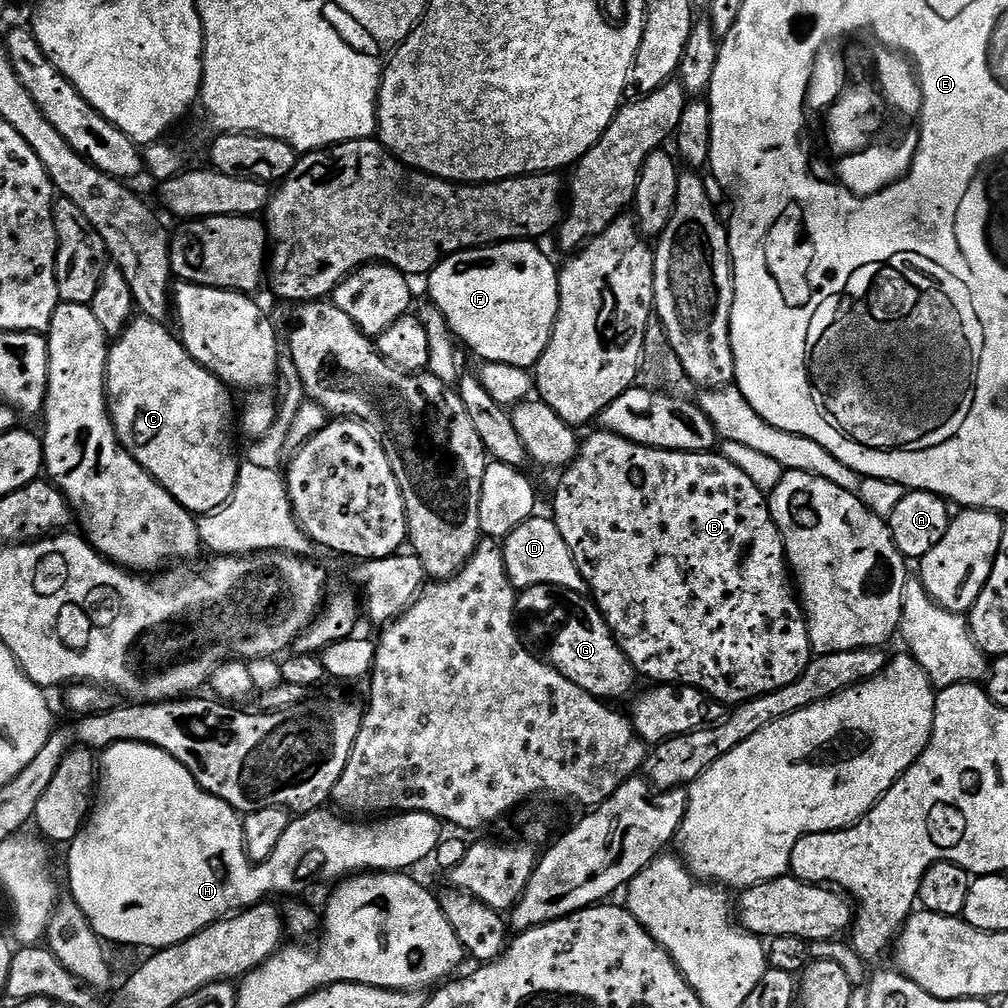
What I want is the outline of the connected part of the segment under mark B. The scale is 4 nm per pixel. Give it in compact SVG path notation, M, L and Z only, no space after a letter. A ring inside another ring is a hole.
M597 430L593 436L588 436L585 440L583 437L576 459L563 469L561 476L564 477L561 478L560 485L556 488L556 497L552 500L558 530L562 530L562 538L566 538L566 546L570 546L570 554L574 554L574 562L578 562L578 570L582 570L582 578L588 583L591 599L610 626L612 636L643 679L645 676L652 680L648 682L655 682L660 686L697 688L725 706L739 706L745 700L753 700L756 696L782 690L782 686L790 686L790 682L794 682L808 669L814 653L801 601L794 595L794 588L790 583L784 539L780 536L768 508L769 497L738 466L715 451L671 452L661 448L647 448L613 432Z

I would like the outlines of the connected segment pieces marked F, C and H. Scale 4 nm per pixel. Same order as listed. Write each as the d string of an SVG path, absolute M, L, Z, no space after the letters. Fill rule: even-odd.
M505 240L503 244L489 244L479 248L469 248L463 252L456 252L453 256L445 256L426 277L428 292L432 295L431 303L446 318L448 328L452 331L453 337L461 345L464 344L476 356L481 356L481 361L490 364L505 364L506 366L518 366L529 370L535 369L536 363L542 358L542 354L548 349L548 343L554 330L554 322L560 305L560 273L557 265L552 265L552 260L540 249L539 243L531 240Z
M147 318L133 319L132 323L115 337L114 343L108 349L108 369L104 371L104 387L108 394L108 412L112 416L112 425L116 431L120 445L131 454L142 467L164 487L186 511L193 514L217 512L232 496L236 479L240 473L241 461L236 460L236 448L232 445L232 396L229 385L219 380L213 372L208 372L191 356L175 335L172 336L164 329L165 325L159 320Z
M138 742L111 744L109 748L103 749L98 760L98 791L94 796L94 807L84 829L72 839L72 843L67 849L67 852L69 851L68 884L72 887L71 899L75 900L77 906L82 910L82 914L86 914L90 926L98 933L101 941L109 942L108 940L113 940L116 944L133 944L136 948L159 950L186 942L194 934L206 930L211 924L237 912L242 912L245 908L252 908L255 904L263 904L269 898L272 898L275 892L288 898L300 898L305 895L303 892L308 892L311 888L320 888L323 884L335 886L341 880L347 880L349 876L365 872L404 872L405 870L412 870L408 868L414 867L419 860L424 860L427 856L429 859L435 853L436 847L440 845L442 839L442 833L440 833L440 828L442 829L441 821L430 814L406 812L393 815L391 818L376 818L371 822L357 822L355 819L345 818L335 811L332 811L333 813L328 811L317 810L297 815L289 823L286 834L282 834L282 842L278 842L272 857L265 860L263 864L253 864L248 859L248 851L244 849L244 822L241 813L231 808L226 802L222 802L222 798L207 792L192 777L190 770L186 770L186 766L182 766L182 762L178 762L170 754L166 754L166 750L158 750L149 744L139 744Z

